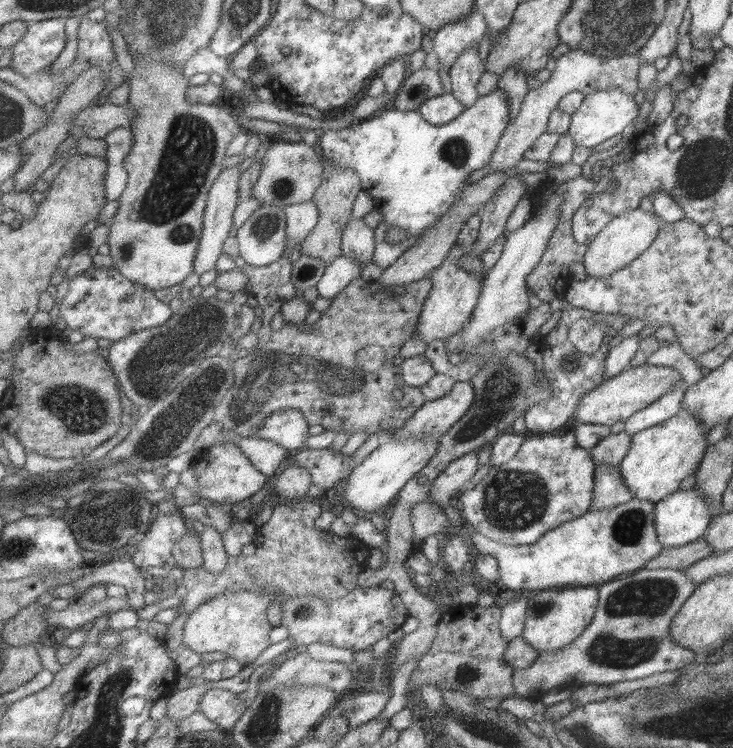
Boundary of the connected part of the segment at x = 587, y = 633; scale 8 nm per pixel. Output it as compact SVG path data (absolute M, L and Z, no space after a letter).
M643 567L597 587L596 611L587 628L567 646L555 652L541 652L527 668L514 669L511 696L537 700L555 686L612 685L655 672L678 670L698 658L688 648L673 644L669 636L671 619L695 588L684 572Z

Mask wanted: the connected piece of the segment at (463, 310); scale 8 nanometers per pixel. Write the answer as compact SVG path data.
M448 256L445 262L436 269L432 274L431 279L433 281L434 287L424 304L423 310L421 311L421 316L416 328L416 336L426 340L427 343L431 343L433 340L438 338L448 338L460 332L470 322L470 318L474 313L475 307L477 306L477 299L480 293L480 284L483 282L483 276L486 271L483 269L482 278L479 280L479 275L473 275L473 273L465 272L463 267L460 265L457 256Z

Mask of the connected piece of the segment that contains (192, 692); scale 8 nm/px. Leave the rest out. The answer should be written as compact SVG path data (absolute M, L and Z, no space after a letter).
M206 681L204 685L192 685L182 691L172 691L169 694L167 712L164 719L183 720L200 710L200 700L205 691L213 689L212 681Z

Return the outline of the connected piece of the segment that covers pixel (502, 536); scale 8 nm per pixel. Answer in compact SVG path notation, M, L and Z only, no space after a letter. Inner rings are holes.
M573 432L539 435L535 433L532 437L530 434L520 444L511 460L499 466L489 467L488 473L477 485L458 496L463 504L467 526L496 543L511 546L532 545L545 532L588 511L595 469L588 450L577 446Z

